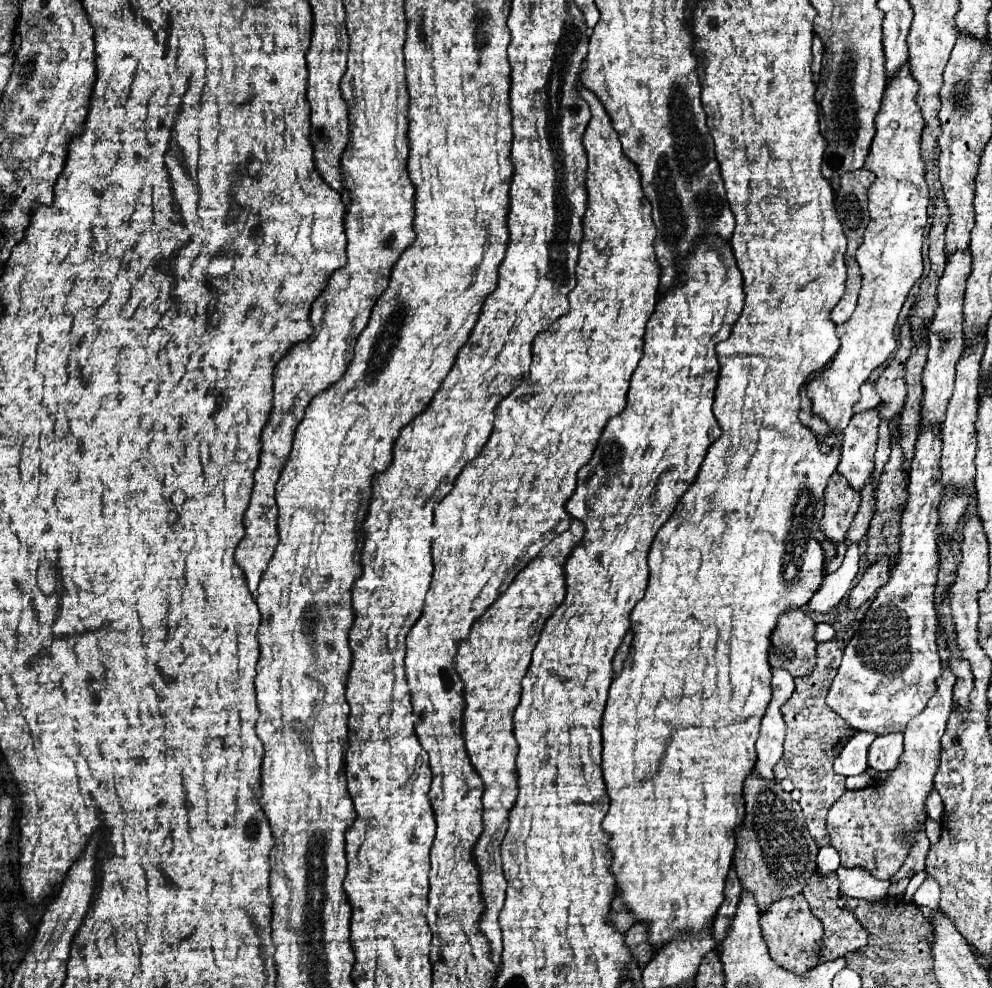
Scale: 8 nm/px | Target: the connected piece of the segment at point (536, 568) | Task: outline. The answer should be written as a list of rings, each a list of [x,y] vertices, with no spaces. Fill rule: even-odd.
[[[578,520],[570,522],[570,528],[556,536],[516,578],[514,582],[508,586],[508,590],[504,594],[498,596],[498,600],[484,612],[484,616],[480,620],[474,622],[470,636],[460,644],[458,652],[456,652],[456,670],[460,672],[460,678],[464,682],[464,698],[466,698],[466,710],[464,710],[464,742],[466,742],[466,750],[468,756],[472,760],[472,766],[478,770],[478,774],[482,776],[486,790],[484,790],[484,832],[480,836],[480,840],[476,842],[474,848],[474,856],[476,856],[476,864],[480,868],[480,882],[482,882],[482,898],[486,904],[484,916],[480,920],[480,928],[484,932],[484,936],[490,940],[492,944],[492,960],[496,962],[496,966],[500,966],[500,954],[502,954],[502,934],[500,934],[500,926],[498,926],[498,914],[504,906],[504,892],[506,892],[506,878],[502,874],[502,860],[500,860],[500,844],[504,840],[504,834],[508,830],[508,814],[516,802],[518,796],[518,774],[516,774],[516,752],[518,752],[518,744],[514,738],[514,728],[512,728],[512,716],[514,716],[514,708],[520,702],[520,692],[522,692],[522,678],[530,666],[532,660],[532,650],[538,642],[540,636],[540,624],[544,626],[544,622],[550,618],[550,614],[562,604],[564,596],[566,596],[566,582],[564,582],[564,562],[568,560],[570,552],[574,550],[574,546],[582,540],[584,536],[584,524]]]

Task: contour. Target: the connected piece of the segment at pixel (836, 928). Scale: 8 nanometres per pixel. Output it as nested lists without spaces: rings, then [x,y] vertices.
[[[814,870],[808,884],[802,890],[806,902],[810,902],[810,910],[812,914],[822,922],[824,926],[824,936],[822,936],[822,948],[820,948],[820,962],[828,962],[828,960],[836,960],[840,956],[846,956],[848,952],[856,952],[858,948],[862,948],[868,942],[868,932],[862,924],[858,924],[856,916],[850,910],[838,908],[836,900],[838,900],[838,880],[836,874],[832,872],[832,876],[826,876],[824,880],[820,880],[820,874]]]

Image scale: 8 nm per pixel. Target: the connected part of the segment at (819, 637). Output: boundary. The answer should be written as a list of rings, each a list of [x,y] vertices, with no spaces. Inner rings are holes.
[[[816,624],[816,632],[814,632],[816,642],[826,642],[832,638],[834,638],[834,628],[830,624]]]

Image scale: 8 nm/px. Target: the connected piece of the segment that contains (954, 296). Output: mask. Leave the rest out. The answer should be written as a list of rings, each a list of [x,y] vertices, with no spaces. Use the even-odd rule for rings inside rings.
[[[968,250],[952,252],[952,256],[948,256],[948,264],[946,264],[944,276],[938,286],[938,308],[936,308],[936,314],[934,314],[934,320],[932,320],[930,332],[928,332],[930,352],[928,352],[926,368],[922,372],[922,384],[924,384],[922,420],[924,422],[940,424],[944,420],[946,406],[952,396],[956,362],[964,350],[964,326],[962,326],[964,312],[962,312],[962,308],[964,308],[964,284],[968,280],[968,272],[972,272],[970,264],[972,264],[972,254]]]

